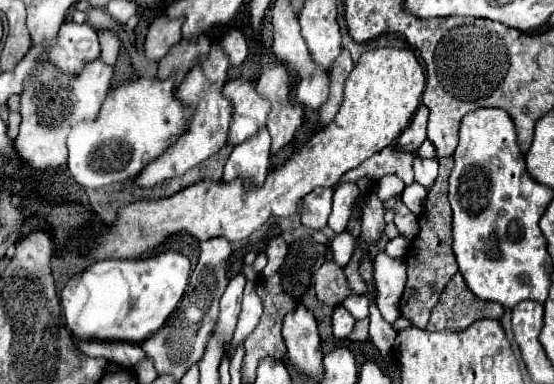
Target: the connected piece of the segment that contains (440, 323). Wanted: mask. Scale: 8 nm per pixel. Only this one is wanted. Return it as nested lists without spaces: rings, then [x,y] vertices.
[[[457,273],[441,293],[441,299],[437,307],[431,311],[431,319],[427,323],[427,331],[463,331],[473,321],[489,317],[489,319],[501,319],[505,307],[499,303],[483,301],[475,297],[469,287],[465,285],[461,273]]]

